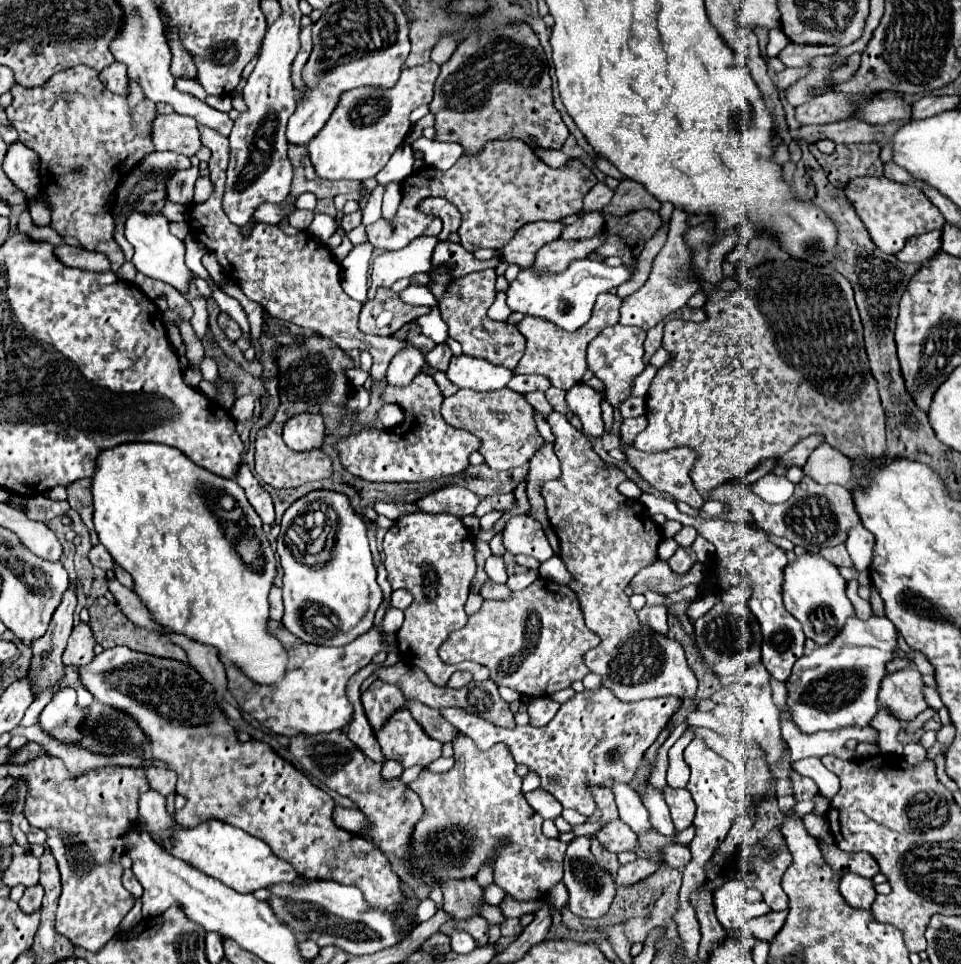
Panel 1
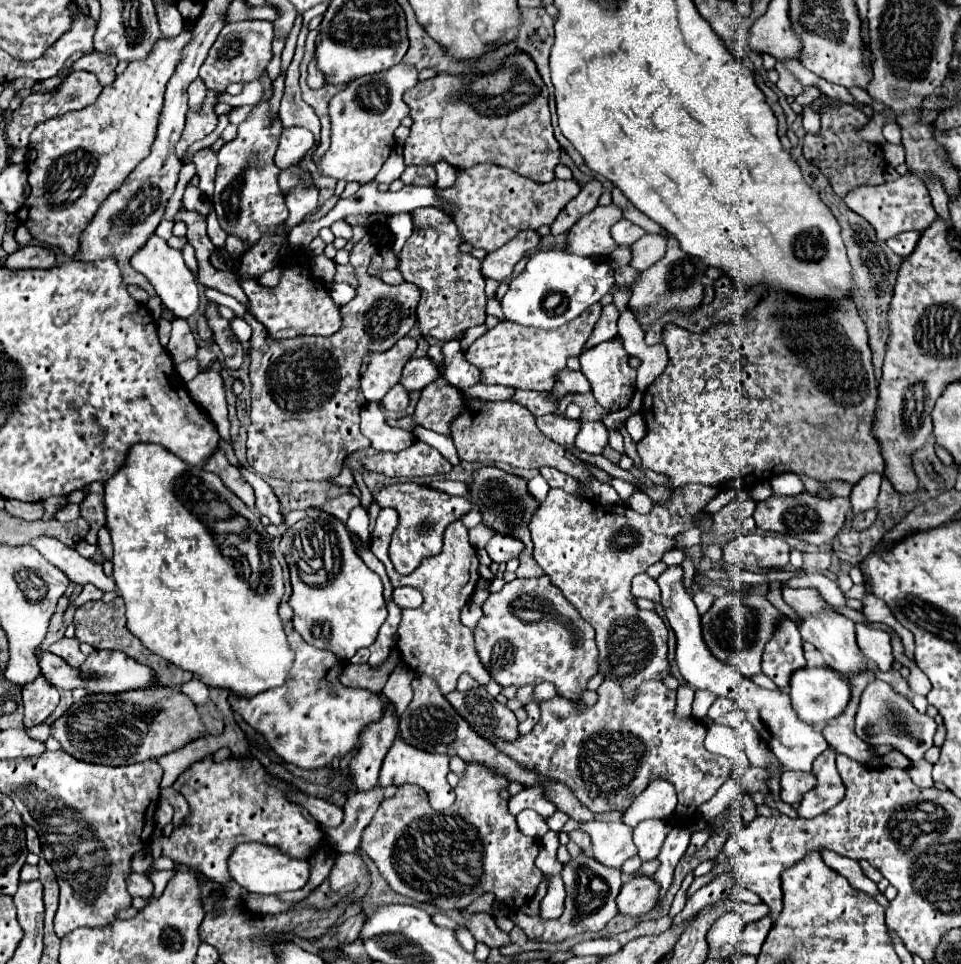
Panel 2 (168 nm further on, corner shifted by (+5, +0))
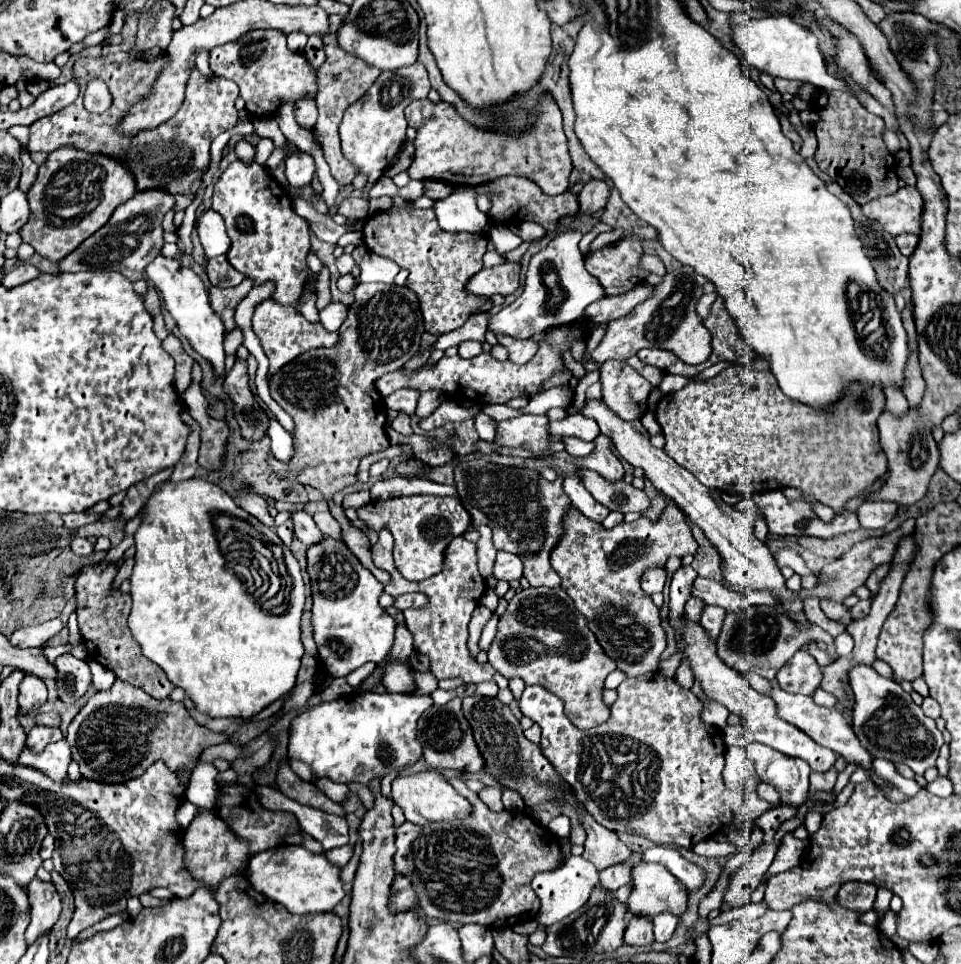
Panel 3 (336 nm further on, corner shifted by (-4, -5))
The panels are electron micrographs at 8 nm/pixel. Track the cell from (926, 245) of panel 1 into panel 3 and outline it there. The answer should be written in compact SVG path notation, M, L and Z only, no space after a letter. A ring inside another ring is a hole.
M902 233L902 235L898 235L898 237L896 237L896 245L898 245L898 249L902 251L902 255L910 257L910 255L912 255L912 251L914 251L914 247L918 245L918 235Z

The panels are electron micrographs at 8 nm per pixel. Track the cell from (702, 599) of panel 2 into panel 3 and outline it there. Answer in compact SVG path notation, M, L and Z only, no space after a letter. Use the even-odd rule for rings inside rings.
M706 607L706 609L702 611L702 615L700 615L700 623L702 623L702 627L708 631L708 637L710 637L712 643L716 643L720 631L722 631L722 621L724 621L724 617L726 617L726 613L724 613L724 609L720 609L720 607Z

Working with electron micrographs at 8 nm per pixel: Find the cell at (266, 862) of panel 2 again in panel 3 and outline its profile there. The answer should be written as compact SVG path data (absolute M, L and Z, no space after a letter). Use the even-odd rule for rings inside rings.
M280 845L256 853L248 865L248 879L256 891L284 905L290 913L326 913L332 911L346 895L340 879L340 867L330 863L324 853L312 853L300 845Z

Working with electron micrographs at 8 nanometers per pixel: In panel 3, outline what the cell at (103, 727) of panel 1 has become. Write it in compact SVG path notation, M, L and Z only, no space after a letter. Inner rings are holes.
M116 679L116 683L110 689L98 691L88 699L88 703L80 709L80 713L70 723L66 739L72 747L74 761L80 765L82 779L90 779L98 783L126 783L130 779L140 777L156 761L164 761L170 771L178 771L178 769L192 771L206 747L226 741L224 735L198 725L182 703L174 703L172 699L162 699L162 701L152 699L142 689L128 685L120 679Z

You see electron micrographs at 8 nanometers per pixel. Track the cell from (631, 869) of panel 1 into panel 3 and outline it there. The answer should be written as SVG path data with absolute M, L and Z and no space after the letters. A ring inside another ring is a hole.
M634 917L634 919L628 923L626 935L624 935L624 943L626 943L626 945L636 945L636 947L652 945L652 943L654 943L654 935L652 935L652 919Z

